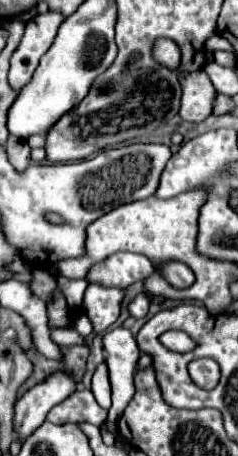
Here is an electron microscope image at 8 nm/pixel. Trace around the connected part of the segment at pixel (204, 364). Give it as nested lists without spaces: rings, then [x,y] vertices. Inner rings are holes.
[[[199,358],[199,360],[193,360],[189,364],[189,374],[193,378],[193,382],[199,386],[199,388],[205,388],[205,390],[213,390],[221,378],[221,372],[219,372],[219,364],[211,358]]]

